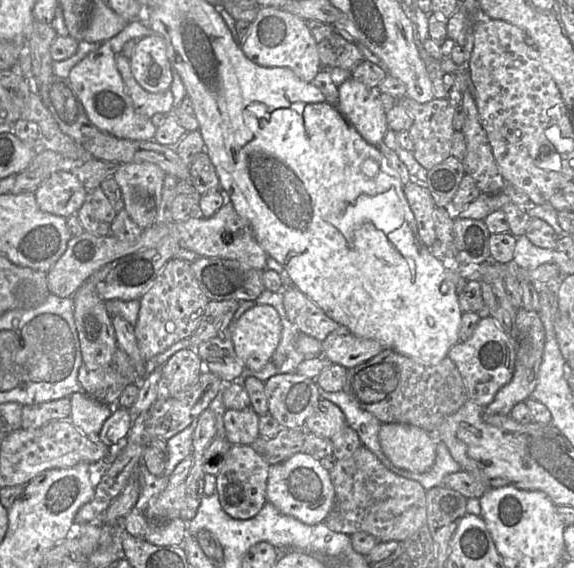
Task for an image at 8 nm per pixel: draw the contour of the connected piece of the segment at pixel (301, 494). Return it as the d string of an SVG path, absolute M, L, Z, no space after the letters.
M298 452L281 463L271 465L267 480L267 501L281 513L295 517L308 525L324 522L335 498L330 473L313 456Z

